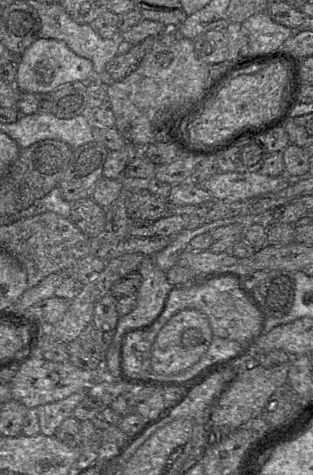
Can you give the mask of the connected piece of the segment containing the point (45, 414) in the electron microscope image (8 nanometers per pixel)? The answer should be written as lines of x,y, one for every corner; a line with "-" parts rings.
78,391
65,399
38,406
35,410
38,416
40,434
54,436
60,424
73,415
74,409
85,396
86,391

